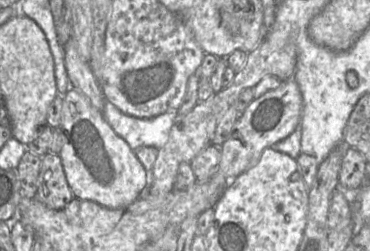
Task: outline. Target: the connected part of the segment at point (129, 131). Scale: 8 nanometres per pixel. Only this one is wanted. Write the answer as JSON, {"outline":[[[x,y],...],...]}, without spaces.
{"outline":[[[105,101],[103,115],[114,130],[134,151],[139,147],[163,147],[178,117],[178,110],[167,111],[158,116],[142,119],[121,112],[111,102]]]}

